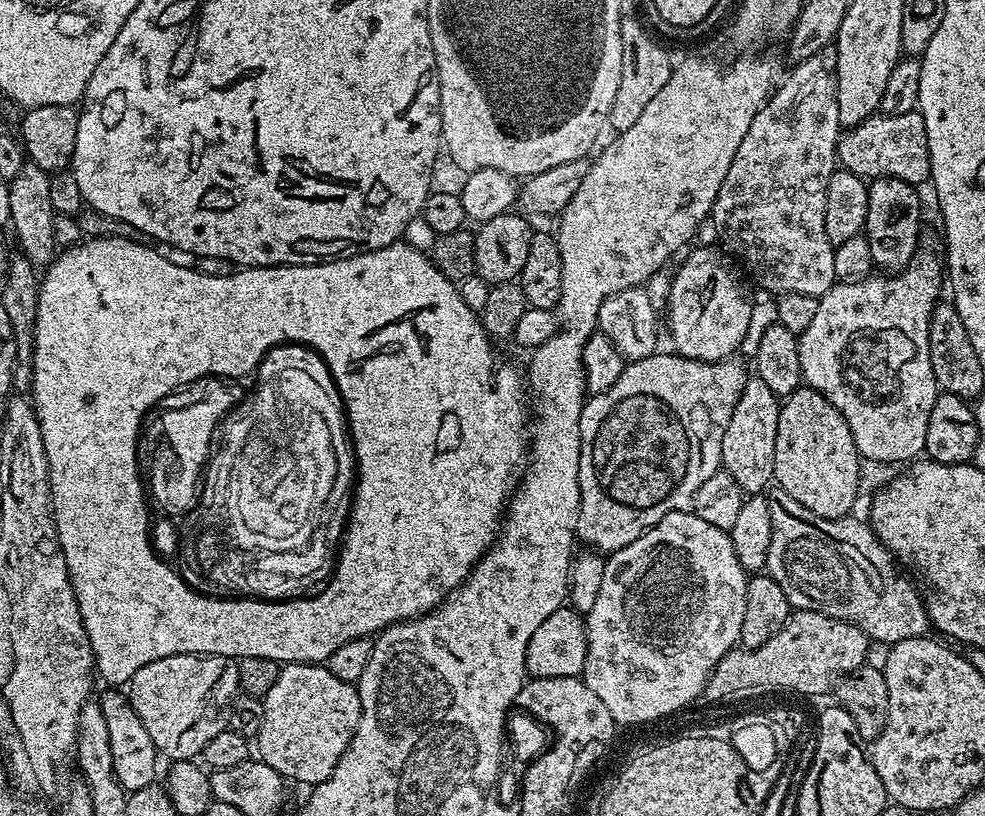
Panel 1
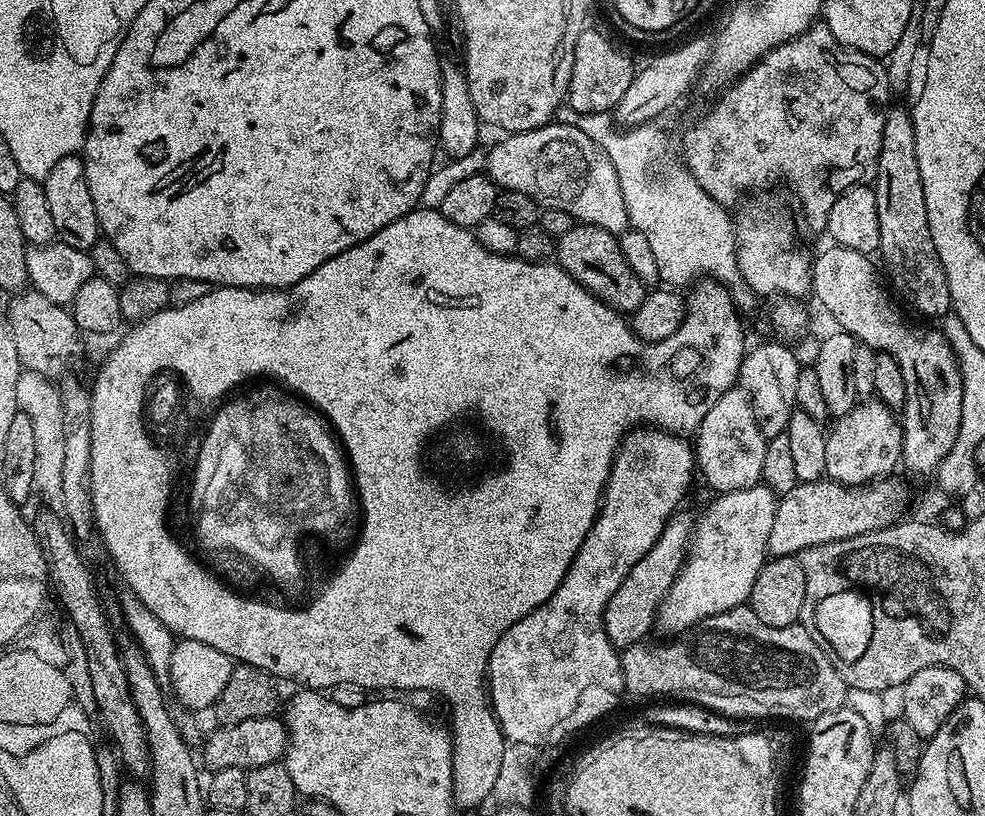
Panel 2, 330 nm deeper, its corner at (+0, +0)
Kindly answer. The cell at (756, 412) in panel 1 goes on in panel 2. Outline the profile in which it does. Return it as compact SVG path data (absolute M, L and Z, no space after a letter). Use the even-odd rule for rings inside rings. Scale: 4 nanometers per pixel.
M760 344L757 348L749 347L745 351L744 361L740 367L738 384L748 396L748 401L752 404L752 409L754 410L754 418L758 422L760 432L765 438L785 435L790 414L794 410L796 383L798 382L798 374L801 367L801 361L796 361L795 354L784 344Z

